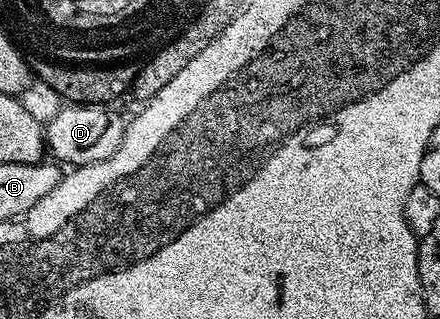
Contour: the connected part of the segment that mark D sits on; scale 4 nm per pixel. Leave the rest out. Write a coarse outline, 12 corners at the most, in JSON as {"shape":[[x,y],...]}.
{"shape":[[103,104],[66,105],[47,150],[70,167],[107,160],[127,120]]}

